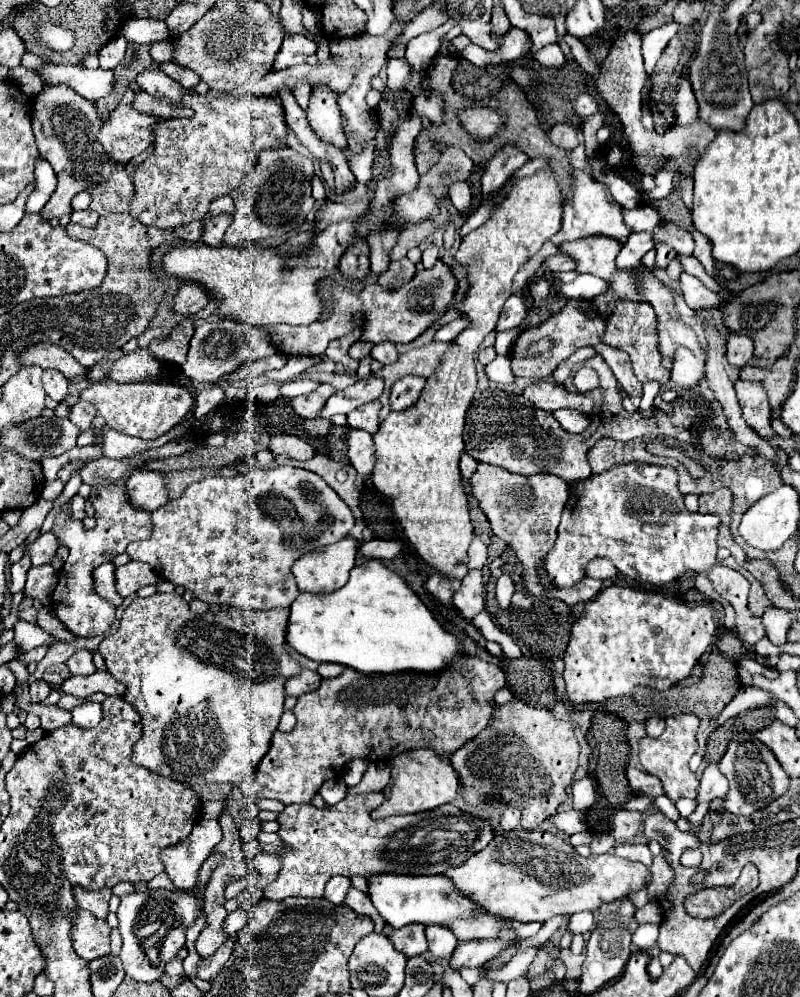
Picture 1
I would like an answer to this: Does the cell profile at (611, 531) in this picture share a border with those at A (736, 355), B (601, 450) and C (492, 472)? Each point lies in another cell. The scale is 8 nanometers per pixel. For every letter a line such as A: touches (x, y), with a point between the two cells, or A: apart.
A: apart
B: touches (603, 471)
C: touches (557, 529)

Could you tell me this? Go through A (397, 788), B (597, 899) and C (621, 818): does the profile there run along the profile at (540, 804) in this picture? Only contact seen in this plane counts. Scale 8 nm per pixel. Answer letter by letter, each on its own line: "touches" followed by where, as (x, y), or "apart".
A: touches (455, 771)
B: touches (528, 829)
C: apart

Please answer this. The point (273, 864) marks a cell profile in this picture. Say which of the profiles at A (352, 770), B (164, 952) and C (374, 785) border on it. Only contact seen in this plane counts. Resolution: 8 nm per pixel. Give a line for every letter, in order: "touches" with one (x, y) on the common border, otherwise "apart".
A: apart
B: apart
C: apart

